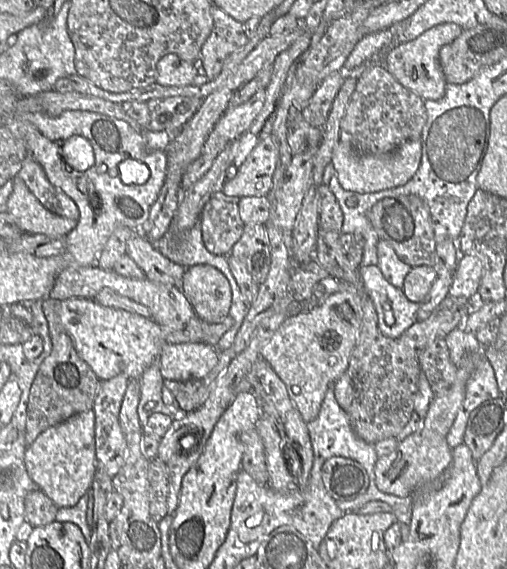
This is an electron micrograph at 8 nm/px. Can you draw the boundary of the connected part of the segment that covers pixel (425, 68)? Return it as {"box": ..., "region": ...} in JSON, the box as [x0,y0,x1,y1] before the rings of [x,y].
{"box":[383,23,463,100],"region":[[[455,23],[438,25],[415,40],[390,49],[383,59],[384,68],[405,88],[424,100],[439,100],[444,97],[447,82],[440,66],[440,50],[455,41],[463,29]]]}

